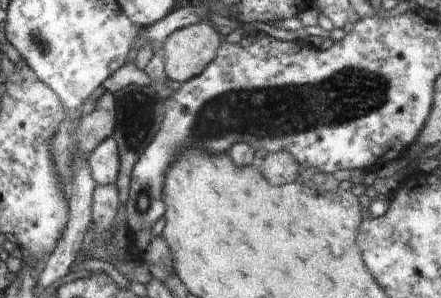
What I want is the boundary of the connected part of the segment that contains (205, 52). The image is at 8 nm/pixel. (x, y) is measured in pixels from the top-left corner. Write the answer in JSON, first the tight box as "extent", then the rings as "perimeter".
{"extent":[163,21,223,83],"perimeter":[[[198,21],[174,31],[163,44],[165,74],[185,83],[197,77],[214,60],[223,36],[208,22]]]}

